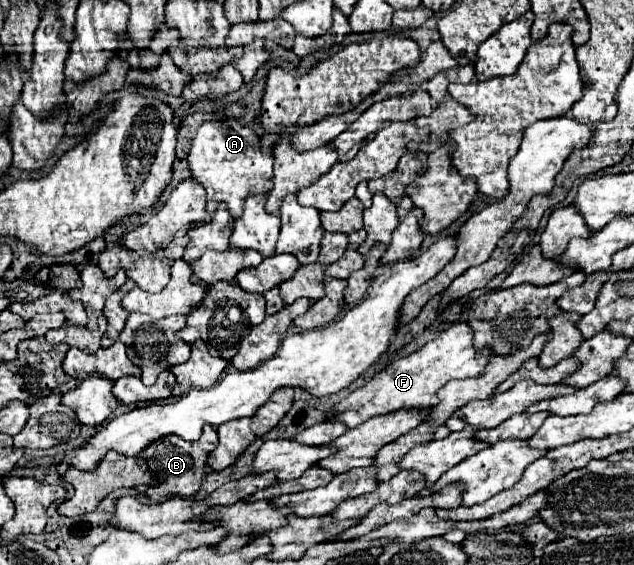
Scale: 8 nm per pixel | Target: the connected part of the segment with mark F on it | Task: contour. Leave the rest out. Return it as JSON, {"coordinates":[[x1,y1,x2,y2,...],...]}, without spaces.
{"coordinates":[[459,322,451,328,443,330,437,340,425,344,421,350,413,352,411,356,399,358,391,362,383,372,371,378,363,388,351,392,337,408,331,410,329,420,345,422,349,428,363,424,373,416,383,416,389,412,397,412,401,408,431,408,437,404,437,390,443,388,449,380,455,378,473,378,483,372,489,364,493,352,477,350,473,346,473,330,469,324]]}

